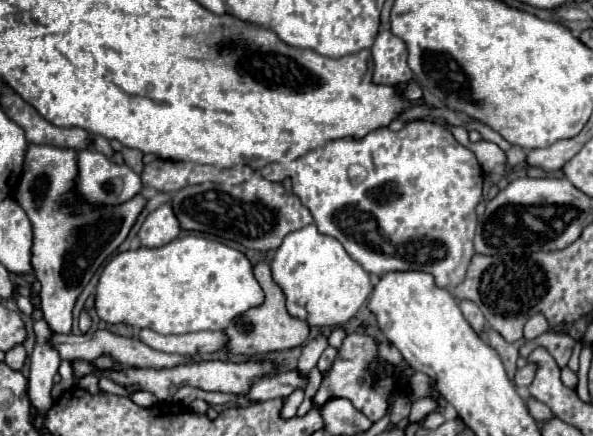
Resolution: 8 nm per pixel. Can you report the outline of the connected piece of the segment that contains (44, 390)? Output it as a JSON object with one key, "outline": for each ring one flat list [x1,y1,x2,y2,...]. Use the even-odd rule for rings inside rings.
{"outline":[[39,320,33,324,35,332,35,348,31,352,31,374,29,374,29,398,31,404,39,410,39,414,47,412,47,406,51,406,51,388,53,388,53,376,57,374,57,368,61,364,59,352,51,344,53,330,45,320]]}

